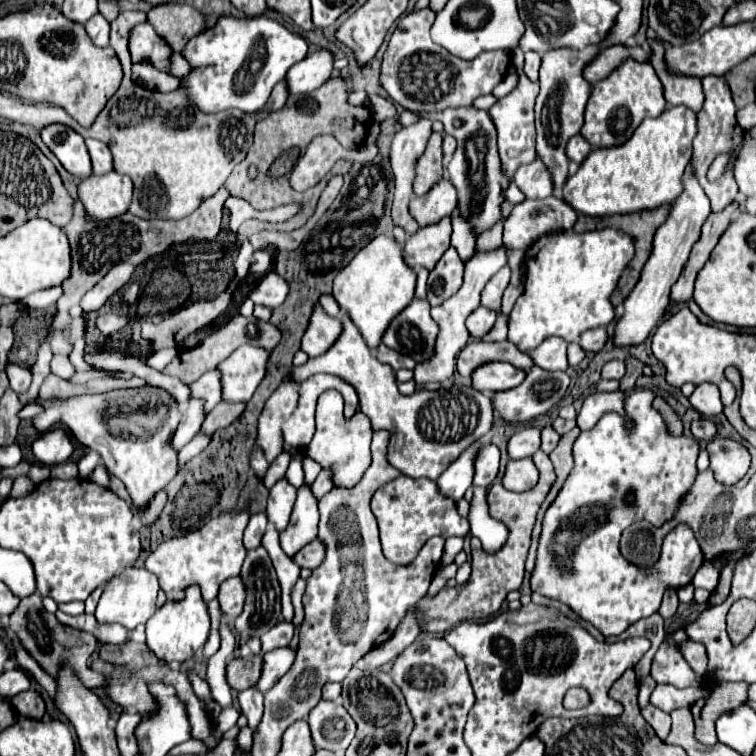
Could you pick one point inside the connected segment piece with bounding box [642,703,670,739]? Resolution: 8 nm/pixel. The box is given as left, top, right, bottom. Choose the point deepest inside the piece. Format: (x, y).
(656, 717)

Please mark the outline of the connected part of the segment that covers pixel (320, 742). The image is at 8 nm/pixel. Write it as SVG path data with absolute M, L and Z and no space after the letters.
M320 701L308 715L312 741L316 749L328 749L334 753L346 751L356 733L356 723L342 705L332 701Z

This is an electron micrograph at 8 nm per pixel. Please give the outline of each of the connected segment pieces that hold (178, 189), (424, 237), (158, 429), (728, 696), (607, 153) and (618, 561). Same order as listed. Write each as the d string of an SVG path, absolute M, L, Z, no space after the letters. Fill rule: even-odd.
M124 75L120 89L106 103L106 107L90 127L90 137L108 143L114 155L114 169L132 177L132 215L142 219L180 219L194 213L204 199L212 197L224 185L232 169L246 157L252 145L254 125L258 117L260 113L250 115L242 111L202 113L198 111L198 107L194 107L194 103L190 103L190 99L186 99L186 91L182 91L182 87L170 93L160 93L132 81L132 75Z
M444 217L442 223L418 229L404 245L402 257L410 267L424 267L428 271L440 261L440 255L450 247L450 217Z
M144 385L144 387L136 387L136 389L116 389L116 391L100 393L100 395L78 395L78 397L70 397L70 399L46 399L46 401L36 397L31 402L39 403L44 409L42 413L38 413L32 419L36 431L44 433L44 431L48 431L52 427L60 427L60 425L68 427L80 445L96 451L102 457L108 471L126 485L130 497L140 507L144 507L162 489L162 485L166 485L182 469L178 463L178 451L170 449L170 439L174 437L174 431L180 423L180 409L178 409L178 403L174 401L174 397L160 387Z
M706 679L702 683L710 691L706 698L699 699L700 726L695 725L696 739L705 745L714 745L718 742L715 731L716 719L724 711L740 707L742 703L748 701L748 683L718 683L714 679Z
M682 105L668 107L656 119L644 119L626 143L590 151L578 171L568 177L564 201L590 217L634 213L674 201L682 193L682 175L692 157L696 133L696 113Z
M636 389L626 397L626 415L606 413L596 423L596 427L580 433L580 437L574 443L576 465L570 477L566 479L562 491L558 493L556 501L544 515L544 529L538 545L536 569L530 579L532 591L566 603L576 615L590 621L604 635L620 635L638 619L654 615L660 609L664 589L668 585L688 585L704 562L702 549L694 533L684 525L676 527L672 533L666 535L662 545L662 557L656 563L656 569L642 571L636 565L628 565L618 547L620 535L630 523L646 519L662 527L666 521L670 521L698 475L696 459L700 453L700 443L690 437L672 437L664 417L652 407L654 397L656 395L648 389ZM626 421L632 421L630 429L626 427ZM628 491L636 493L636 501L632 505L624 503L624 495Z

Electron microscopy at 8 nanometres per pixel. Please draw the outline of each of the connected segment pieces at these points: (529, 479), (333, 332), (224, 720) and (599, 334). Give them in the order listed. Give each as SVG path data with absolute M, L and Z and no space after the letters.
M518 459L508 461L502 483L508 491L528 491L538 483L538 471L532 459Z
M316 305L310 317L310 325L302 337L302 351L310 359L324 355L326 349L330 349L336 343L340 333L342 333L342 323L336 317L326 315L324 309Z
M233 707L222 709L220 715L217 718L217 724L215 722L215 729L225 733L236 725L239 716L240 713Z
M596 327L596 329L590 329L586 333L582 333L580 337L580 345L590 351L590 353L596 353L600 351L606 343L608 343L610 335L608 335L608 329L606 327Z

